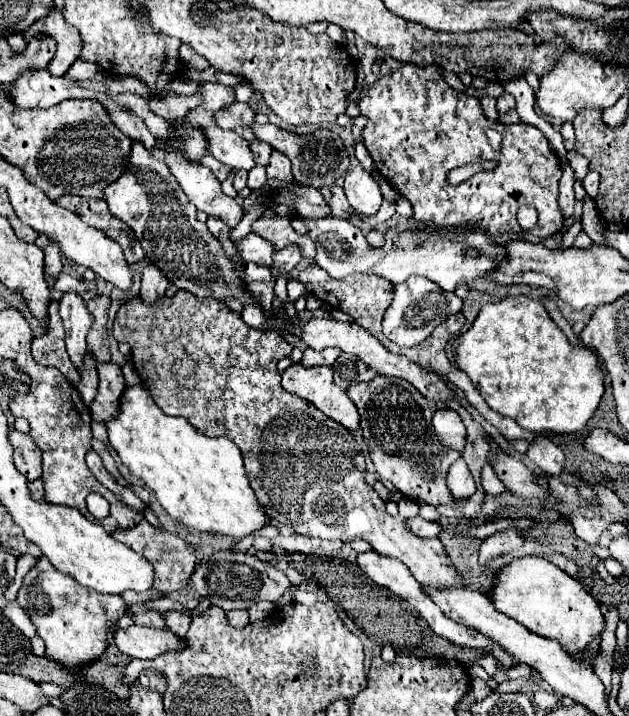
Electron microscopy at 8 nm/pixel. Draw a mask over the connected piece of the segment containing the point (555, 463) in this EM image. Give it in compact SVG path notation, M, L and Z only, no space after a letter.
M538 437L534 439L534 443L530 445L528 453L526 453L544 473L548 475L560 475L562 467L564 467L564 453L560 447L556 447L550 439L546 437Z

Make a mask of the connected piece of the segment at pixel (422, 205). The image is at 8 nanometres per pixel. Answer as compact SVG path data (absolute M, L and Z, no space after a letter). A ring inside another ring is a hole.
M402 65L398 71L380 77L368 89L368 93L358 101L360 113L368 117L368 123L362 135L364 135L364 143L368 147L368 153L374 161L376 171L382 177L386 177L402 197L410 201L412 211L414 211L412 219L416 221L430 221L436 227L452 227L452 225L466 227L466 225L476 223L486 233L490 233L492 239L496 239L498 243L506 243L512 239L520 239L524 233L516 221L518 207L534 205L538 211L538 225L530 233L540 239L556 235L562 229L562 221L564 221L562 211L556 201L562 167L546 135L538 127L528 125L524 121L516 125L506 125L502 129L498 125L496 129L502 133L502 143L500 143L500 151L492 149L484 135L484 129L494 127L494 123L490 123L484 117L482 107L476 97L468 97L462 91L452 89L442 79L440 71L442 67ZM488 159L496 161L494 169L480 171L456 187L448 183L448 171L452 171L454 167L468 165L468 163L484 163Z

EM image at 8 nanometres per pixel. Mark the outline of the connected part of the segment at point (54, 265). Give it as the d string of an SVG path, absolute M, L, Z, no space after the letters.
M50 241L50 245L46 247L46 273L50 277L58 277L62 273L62 261L60 261L60 247L56 247L56 243Z

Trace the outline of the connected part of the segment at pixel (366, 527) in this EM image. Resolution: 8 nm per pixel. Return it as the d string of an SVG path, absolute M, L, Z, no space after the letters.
M178 291L172 297L164 295L152 305L144 303L142 297L128 299L116 313L114 337L132 347L136 373L166 415L184 417L196 431L208 437L228 437L240 447L252 489L270 519L290 525L298 535L340 541L366 539L380 555L402 561L420 583L440 587L448 583L462 585L438 537L422 539L406 527L402 517L388 515L384 501L364 481L364 455L354 435L346 427L340 427L340 423L328 419L306 399L282 389L276 363L292 351L292 345L284 341L282 335L248 327L238 313L228 311L218 299L200 299L188 291Z

